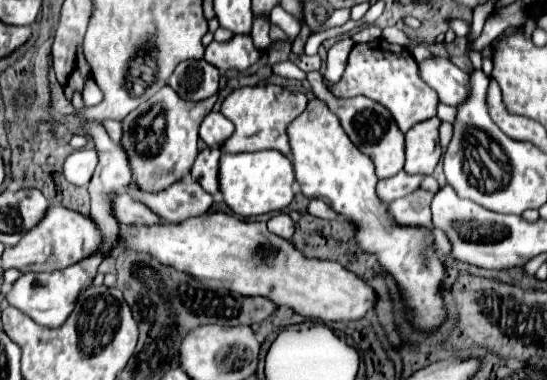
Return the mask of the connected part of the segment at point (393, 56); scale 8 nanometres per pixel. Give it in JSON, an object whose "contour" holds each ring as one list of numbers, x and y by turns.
{"contour":[[377,38,367,44,355,44,347,68,337,84,331,86,331,92,339,98,353,98,353,96,367,96,377,104,385,106,393,120,397,122,401,132,407,132,417,122,429,120,435,116,435,108,439,98,435,90,431,90,417,72,417,62,413,60,411,52,405,46,391,44,385,38]]}

